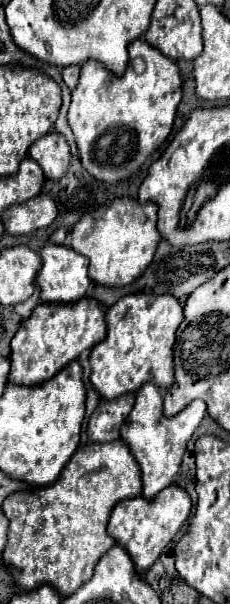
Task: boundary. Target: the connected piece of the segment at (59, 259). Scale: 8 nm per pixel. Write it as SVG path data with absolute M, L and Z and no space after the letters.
M47 244L41 250L41 270L37 274L37 284L41 288L41 300L43 302L53 302L53 304L73 304L81 300L91 284L87 276L87 266L89 260L81 254L77 254L73 248L63 246L63 244Z

